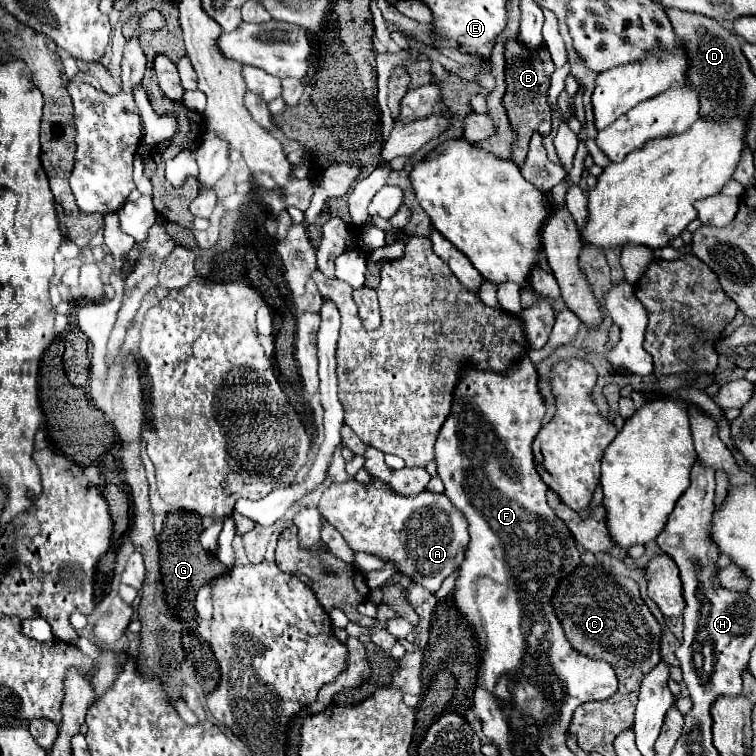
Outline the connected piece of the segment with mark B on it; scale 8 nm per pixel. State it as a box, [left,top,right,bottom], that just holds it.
[503,40,555,166]

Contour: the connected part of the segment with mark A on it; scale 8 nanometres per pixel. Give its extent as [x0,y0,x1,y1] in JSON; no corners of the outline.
[319,480,469,592]

